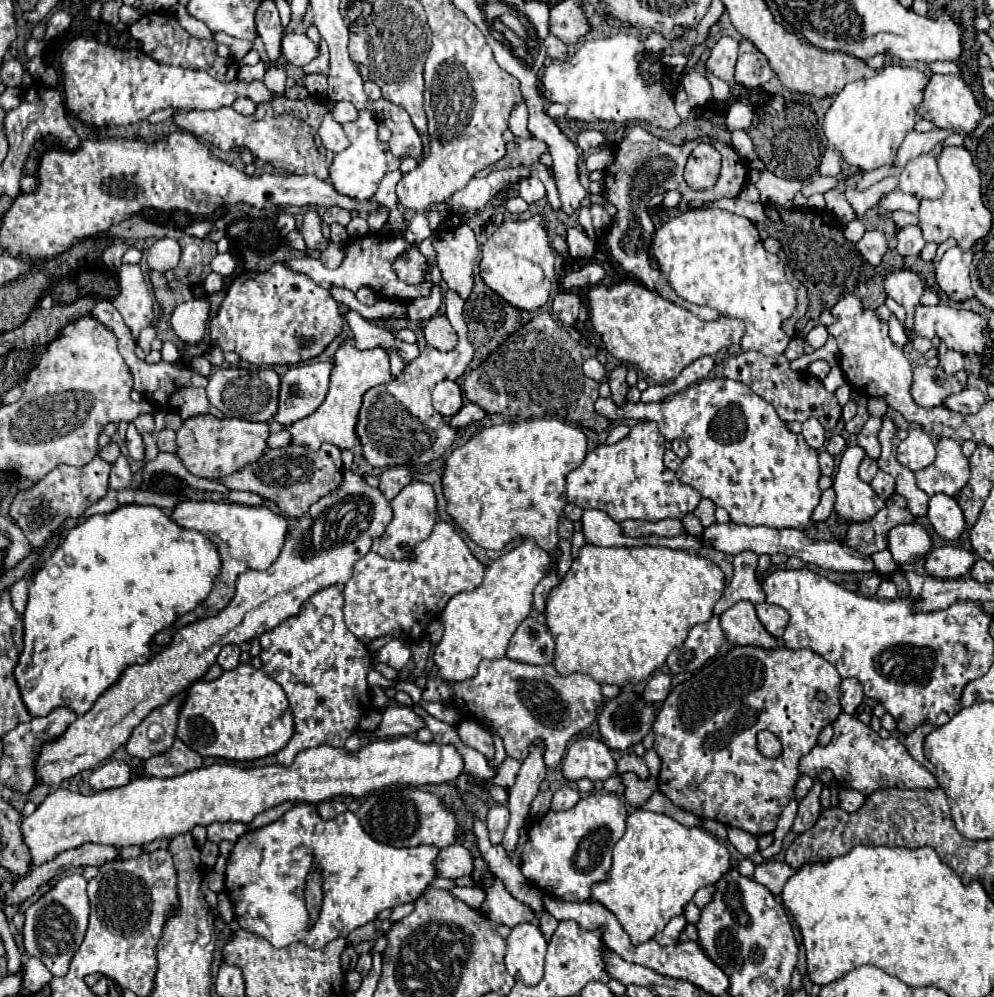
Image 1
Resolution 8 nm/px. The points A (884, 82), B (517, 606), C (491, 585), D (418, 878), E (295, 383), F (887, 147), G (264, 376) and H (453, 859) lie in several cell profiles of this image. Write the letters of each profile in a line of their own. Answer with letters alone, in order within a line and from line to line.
A F
B C
D
E
G
H

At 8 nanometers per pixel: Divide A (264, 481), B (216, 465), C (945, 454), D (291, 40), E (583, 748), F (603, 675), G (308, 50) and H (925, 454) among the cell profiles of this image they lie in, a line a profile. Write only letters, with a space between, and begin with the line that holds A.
A
B
C
D G
E
F
H

